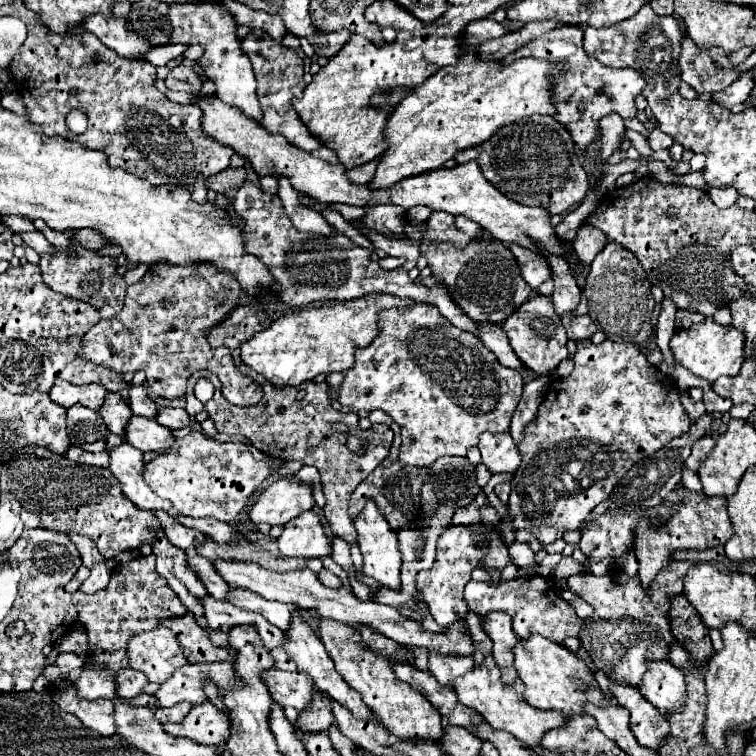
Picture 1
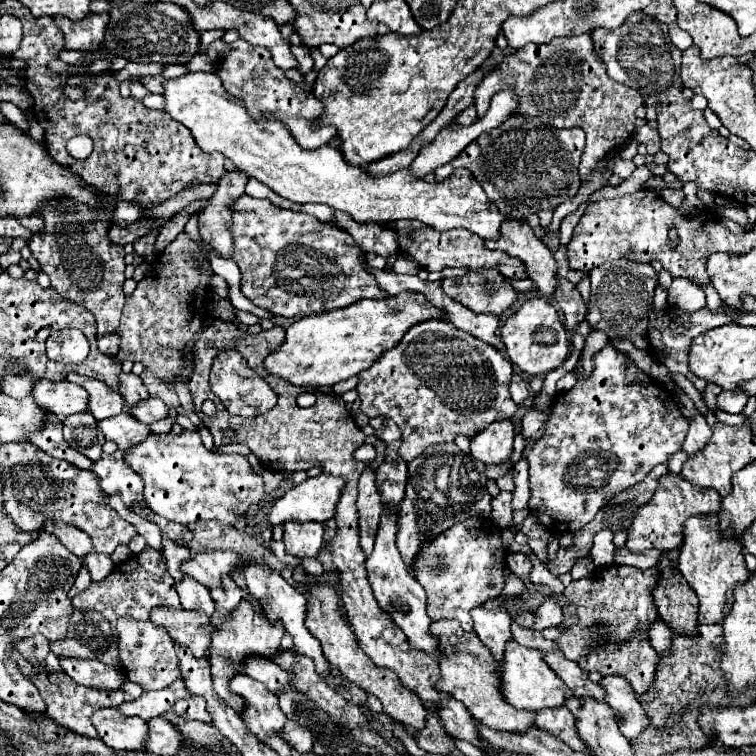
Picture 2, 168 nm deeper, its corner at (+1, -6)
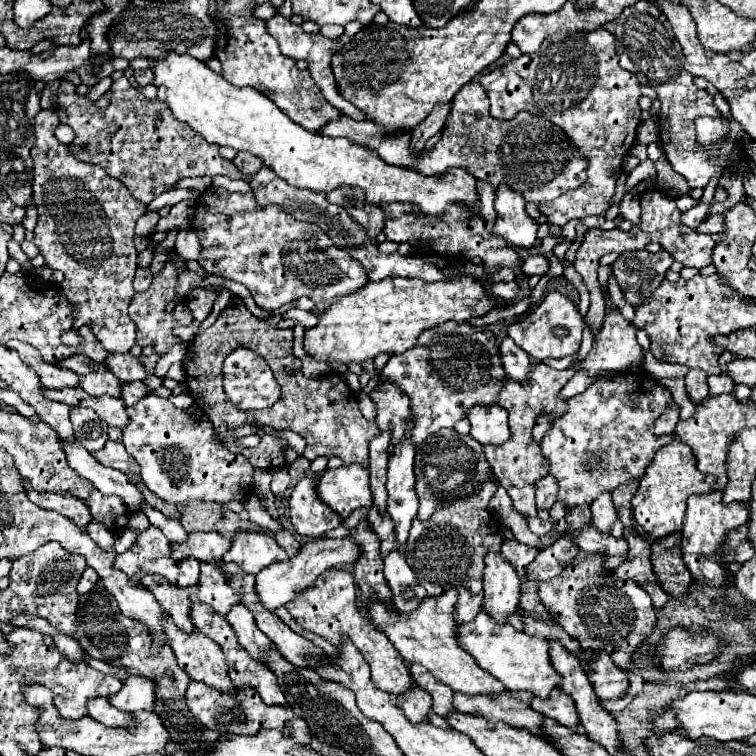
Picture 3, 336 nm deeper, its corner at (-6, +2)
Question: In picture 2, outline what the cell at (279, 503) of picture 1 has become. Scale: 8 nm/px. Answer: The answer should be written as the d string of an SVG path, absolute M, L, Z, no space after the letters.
M319 474L307 478L299 486L287 490L283 498L277 498L267 514L269 526L283 526L287 520L295 522L325 522L333 518L335 504L345 482L331 474Z

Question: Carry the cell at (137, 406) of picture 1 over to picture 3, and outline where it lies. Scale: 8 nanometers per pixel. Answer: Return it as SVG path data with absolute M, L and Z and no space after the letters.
M108 354L104 364L122 382L144 380L146 378L144 366L140 366L140 360L134 358L132 354Z

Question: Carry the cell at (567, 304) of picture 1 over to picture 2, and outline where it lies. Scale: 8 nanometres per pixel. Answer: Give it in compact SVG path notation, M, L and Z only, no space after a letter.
M509 220L501 226L501 238L495 242L495 250L503 250L509 256L521 258L527 266L529 278L537 284L539 292L553 296L557 290L557 262L553 252L535 238L527 222Z

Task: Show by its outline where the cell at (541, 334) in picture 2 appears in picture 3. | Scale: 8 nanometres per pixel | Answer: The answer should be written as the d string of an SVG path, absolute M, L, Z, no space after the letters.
M550 292L544 302L522 322L514 322L508 326L508 336L534 360L544 358L564 358L578 352L582 344L582 330L584 330L584 318L566 296L560 292Z

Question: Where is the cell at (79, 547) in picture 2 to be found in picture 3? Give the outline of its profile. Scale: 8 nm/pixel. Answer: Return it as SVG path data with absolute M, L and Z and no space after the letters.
M24 482L24 488L26 488L26 492L28 492L30 502L34 502L36 506L40 506L40 508L44 508L44 510L60 512L62 516L70 518L70 520L76 522L78 526L84 526L84 528L86 528L88 522L92 520L92 516L90 516L90 512L88 512L88 506L86 506L80 498L76 498L76 496L72 496L72 494L68 494L68 492L64 492L64 494L38 492L38 490L32 488L30 482Z

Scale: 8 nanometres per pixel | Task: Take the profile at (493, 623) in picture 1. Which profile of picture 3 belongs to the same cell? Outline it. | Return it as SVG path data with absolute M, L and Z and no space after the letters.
M488 550L484 562L484 610L496 622L506 622L518 610L520 578L512 564L496 550Z

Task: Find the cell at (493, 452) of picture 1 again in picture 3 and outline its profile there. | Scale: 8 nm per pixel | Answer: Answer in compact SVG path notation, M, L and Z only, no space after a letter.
M492 404L492 406L472 406L466 412L472 430L470 434L480 444L504 444L510 438L508 428L508 414L504 408Z

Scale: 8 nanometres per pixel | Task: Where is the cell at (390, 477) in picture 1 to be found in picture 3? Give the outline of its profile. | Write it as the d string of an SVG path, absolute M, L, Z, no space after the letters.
M376 384L374 390L370 392L370 398L376 402L378 408L376 422L380 430L392 432L392 444L390 444L390 452L392 452L396 442L400 442L400 438L404 436L406 430L404 418L408 416L410 400L402 390L398 390L396 384Z

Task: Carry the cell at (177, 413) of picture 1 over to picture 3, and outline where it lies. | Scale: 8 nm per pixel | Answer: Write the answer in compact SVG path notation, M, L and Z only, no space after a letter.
M122 382L120 398L126 402L126 406L132 406L136 400L144 398L144 394L148 394L148 386L144 382Z

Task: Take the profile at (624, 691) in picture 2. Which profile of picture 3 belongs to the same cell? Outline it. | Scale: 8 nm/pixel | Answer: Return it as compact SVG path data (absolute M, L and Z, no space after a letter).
M594 654L588 658L584 672L588 672L588 680L600 700L618 700L628 692L628 674L614 666L608 654Z

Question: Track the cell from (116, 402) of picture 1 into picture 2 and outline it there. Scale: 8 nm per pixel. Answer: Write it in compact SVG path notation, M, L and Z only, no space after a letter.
M69 374L69 382L77 382L89 392L89 412L97 420L117 416L123 412L125 404L121 394L109 390L109 386L105 386L103 382L97 382L93 378L81 378L79 374Z

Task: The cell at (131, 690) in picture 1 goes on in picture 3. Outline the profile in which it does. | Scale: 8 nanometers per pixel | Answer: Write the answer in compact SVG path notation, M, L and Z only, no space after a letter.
M56 634L52 636L56 648L62 654L68 654L68 658L72 658L72 662L82 662L84 660L84 650L80 648L80 644L72 638L72 636L64 636L64 634Z

